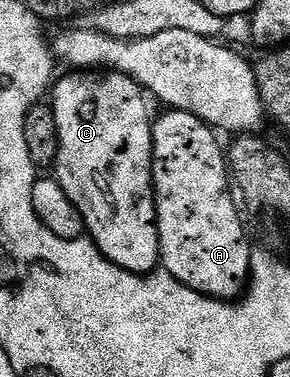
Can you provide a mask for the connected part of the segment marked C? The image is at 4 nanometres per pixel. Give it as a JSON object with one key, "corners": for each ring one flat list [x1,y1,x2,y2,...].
{"corners":[[114,72,70,74,70,78,58,77,51,90,51,105,57,129,56,180,63,192,67,192,71,204,75,204,81,213,85,234,93,239,102,257,131,274,154,273,161,260,161,249,153,192,153,127,149,110,145,107,146,95,127,75]]}

